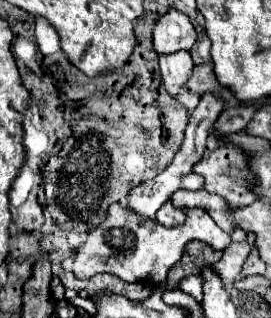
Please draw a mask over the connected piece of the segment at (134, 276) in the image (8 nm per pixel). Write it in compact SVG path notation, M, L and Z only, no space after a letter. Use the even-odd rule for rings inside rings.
M114 203L106 211L106 219L92 231L78 249L74 259L76 279L90 279L98 273L112 273L126 283L146 283L150 287L166 281L166 275L172 265L182 257L182 251L188 241L204 241L212 249L226 249L232 239L224 233L204 209L192 209L186 213L184 225L166 229L158 221L140 219L136 213Z

